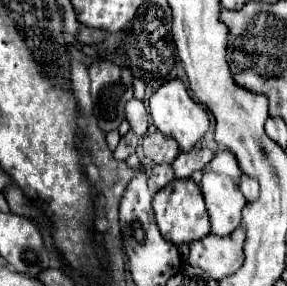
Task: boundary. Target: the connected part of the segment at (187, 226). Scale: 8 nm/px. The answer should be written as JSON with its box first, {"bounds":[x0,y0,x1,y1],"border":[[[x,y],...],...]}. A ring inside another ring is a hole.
{"bounds":[152,179,210,245],"border":[[[174,179],[170,185],[166,185],[162,191],[156,193],[152,201],[154,213],[156,213],[156,223],[168,241],[182,245],[182,243],[192,243],[196,239],[202,239],[210,233],[210,221],[208,221],[208,211],[204,207],[202,191],[192,179]]]}

